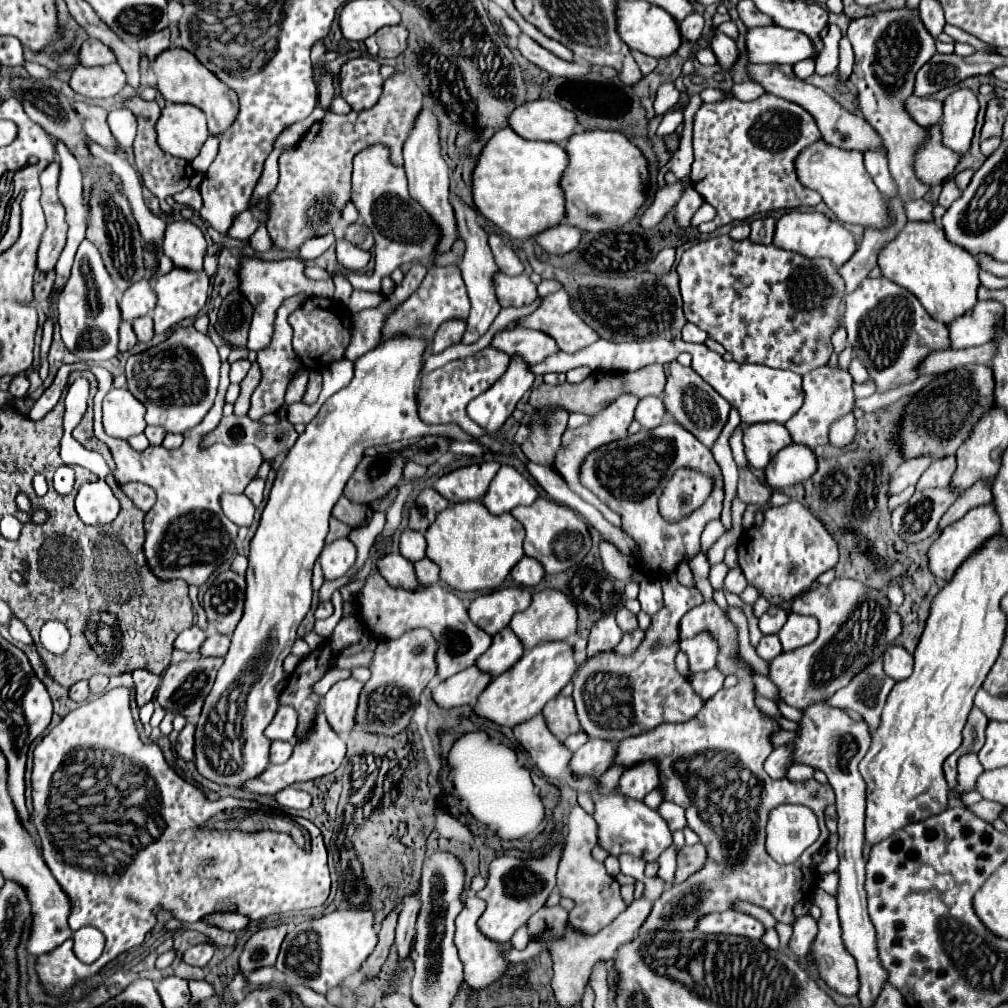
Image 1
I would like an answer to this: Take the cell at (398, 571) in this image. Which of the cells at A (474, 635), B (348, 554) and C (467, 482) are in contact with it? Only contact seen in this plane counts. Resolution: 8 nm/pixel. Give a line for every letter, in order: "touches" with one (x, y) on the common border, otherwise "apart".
A: touches (393, 585)
B: apart
C: apart

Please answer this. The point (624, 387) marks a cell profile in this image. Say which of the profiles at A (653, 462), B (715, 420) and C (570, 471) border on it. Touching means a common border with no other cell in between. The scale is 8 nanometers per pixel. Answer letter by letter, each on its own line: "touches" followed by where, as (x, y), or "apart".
A: apart
B: touches (666, 381)
C: touches (614, 400)

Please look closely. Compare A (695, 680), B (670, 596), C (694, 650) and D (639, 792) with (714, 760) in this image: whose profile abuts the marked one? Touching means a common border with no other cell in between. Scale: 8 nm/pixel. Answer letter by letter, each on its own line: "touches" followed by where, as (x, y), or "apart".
A: touches (714, 694)
B: touches (663, 723)
C: touches (712, 637)
D: touches (647, 759)

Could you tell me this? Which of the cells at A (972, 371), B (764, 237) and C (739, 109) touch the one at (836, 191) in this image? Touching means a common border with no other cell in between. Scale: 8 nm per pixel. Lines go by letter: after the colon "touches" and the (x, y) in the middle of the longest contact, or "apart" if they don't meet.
A: apart
B: apart
C: touches (797, 171)

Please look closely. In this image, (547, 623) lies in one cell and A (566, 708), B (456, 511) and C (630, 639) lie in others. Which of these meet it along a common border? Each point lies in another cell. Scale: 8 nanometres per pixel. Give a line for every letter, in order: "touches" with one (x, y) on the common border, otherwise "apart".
A: apart
B: apart
C: apart

